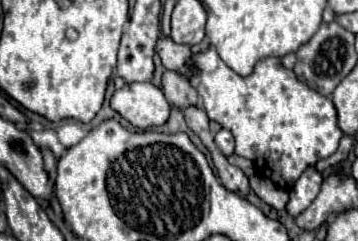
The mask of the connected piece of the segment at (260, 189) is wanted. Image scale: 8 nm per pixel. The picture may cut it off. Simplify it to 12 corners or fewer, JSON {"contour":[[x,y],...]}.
{"contour":[[251,176],[251,190],[269,206],[283,210],[285,190],[263,176]]}

